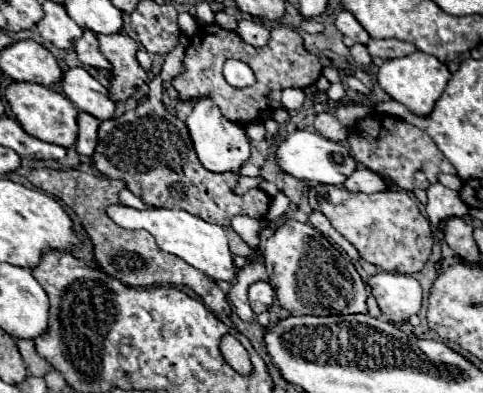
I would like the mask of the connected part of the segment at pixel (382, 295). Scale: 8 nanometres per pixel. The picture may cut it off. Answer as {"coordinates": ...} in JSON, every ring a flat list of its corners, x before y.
{"coordinates":[[377,272,367,280,367,284,379,302,381,312,387,314,393,324,399,324,421,310,423,288,413,276]]}

